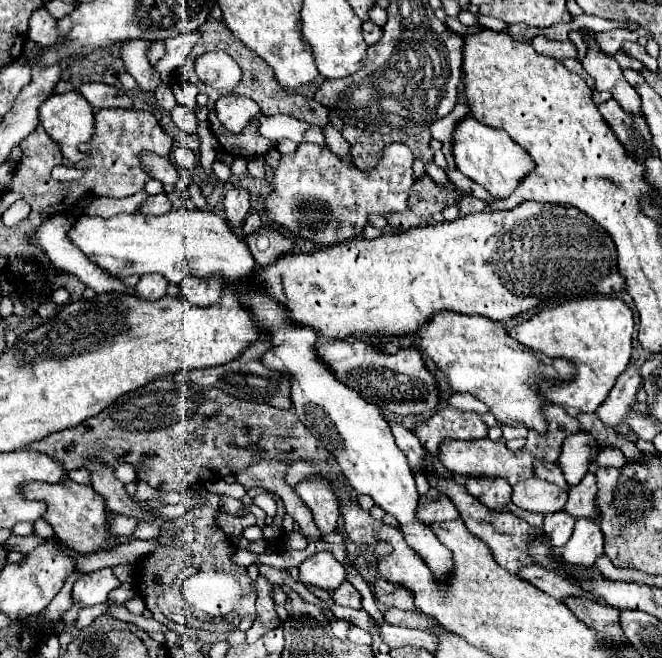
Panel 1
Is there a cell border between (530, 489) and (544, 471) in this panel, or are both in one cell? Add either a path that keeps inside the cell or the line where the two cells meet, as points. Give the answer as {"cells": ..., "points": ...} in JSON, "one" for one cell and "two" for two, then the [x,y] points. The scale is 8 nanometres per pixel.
{"cells":"two","points":[[534,477],[540,478],[541,480],[546,480],[547,482],[552,482],[553,484],[559,486],[559,488],[564,488],[566,491],[568,491]]}

